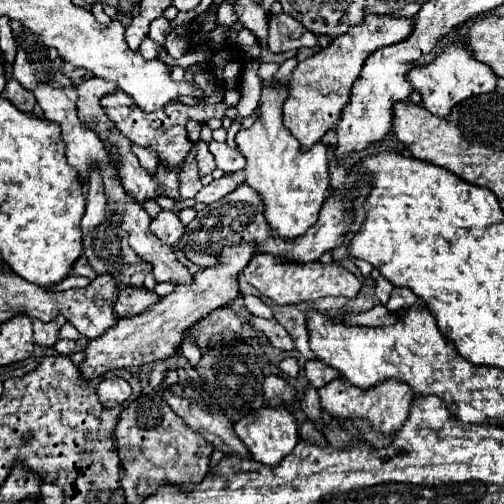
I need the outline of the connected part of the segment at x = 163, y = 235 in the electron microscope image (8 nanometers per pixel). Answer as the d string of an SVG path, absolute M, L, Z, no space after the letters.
M162 210L156 218L152 218L150 230L154 236L158 236L158 240L162 240L168 246L174 246L184 232L184 224L180 222L176 212Z

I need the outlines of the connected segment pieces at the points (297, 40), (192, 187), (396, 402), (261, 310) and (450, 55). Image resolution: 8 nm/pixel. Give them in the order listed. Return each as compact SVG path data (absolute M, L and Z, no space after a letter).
M276 14L270 18L270 32L268 32L268 50L274 54L296 50L302 46L316 46L318 36L302 26L290 14Z
M198 142L192 144L188 156L182 162L182 170L178 174L180 194L186 196L186 198L192 198L202 188L202 182L200 182L200 176L198 176L198 166L196 166L196 150L198 150Z
M332 380L330 384L318 388L320 404L332 418L348 418L348 420L366 420L374 430L382 434L394 434L402 428L408 418L408 410L414 398L414 392L408 384L398 380L384 380L370 390L360 390L346 380Z
M242 295L242 297L244 299L245 307L251 314L265 319L271 319L273 317L271 308L263 303L258 297L253 295L252 297Z
M474 16L466 22L460 24L458 28L458 34L454 36L452 42L446 44L446 48L430 62L430 64L424 64L424 66L416 66L408 72L408 80L412 84L412 88L416 92L420 92L422 96L422 104L438 114L438 116L446 116L446 112L450 112L450 108L454 104L458 104L460 100L466 100L470 96L478 96L478 94L486 94L486 92L494 92L496 90L496 82L498 82L498 76L494 74L494 70L484 64L484 62L478 62L474 58L474 52L470 48L470 44L466 42L466 30L474 24L474 20L478 22L482 16Z

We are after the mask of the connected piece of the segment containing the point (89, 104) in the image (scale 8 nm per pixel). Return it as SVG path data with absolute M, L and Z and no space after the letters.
M90 78L90 80L80 82L76 86L76 90L78 90L78 116L80 116L80 120L84 120L90 128L94 128L98 132L98 136L102 140L106 140L106 130L112 126L112 122L104 114L100 100L104 94L116 92L118 86L104 82L100 78Z

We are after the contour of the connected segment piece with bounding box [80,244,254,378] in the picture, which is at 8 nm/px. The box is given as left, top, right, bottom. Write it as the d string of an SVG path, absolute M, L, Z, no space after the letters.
M250 244L244 246L230 246L218 256L218 264L212 268L204 268L202 272L194 274L194 284L190 288L176 286L176 290L164 298L160 298L154 306L140 312L134 318L118 320L116 326L112 326L102 336L94 338L86 348L86 360L80 366L80 372L84 378L96 378L102 376L108 370L114 368L134 368L146 362L156 362L162 358L168 358L174 350L178 350L182 342L182 332L198 320L200 316L212 312L214 308L222 304L230 304L238 298L238 274L244 270L244 266L254 256L254 248Z

